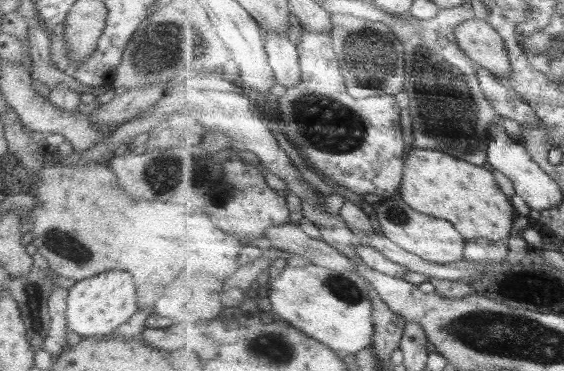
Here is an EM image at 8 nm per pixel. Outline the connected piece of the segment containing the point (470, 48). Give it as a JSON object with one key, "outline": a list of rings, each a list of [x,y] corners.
{"outline":[[[486,20],[464,21],[455,31],[460,46],[472,60],[491,69],[506,83],[511,76],[511,51],[502,34]]]}

